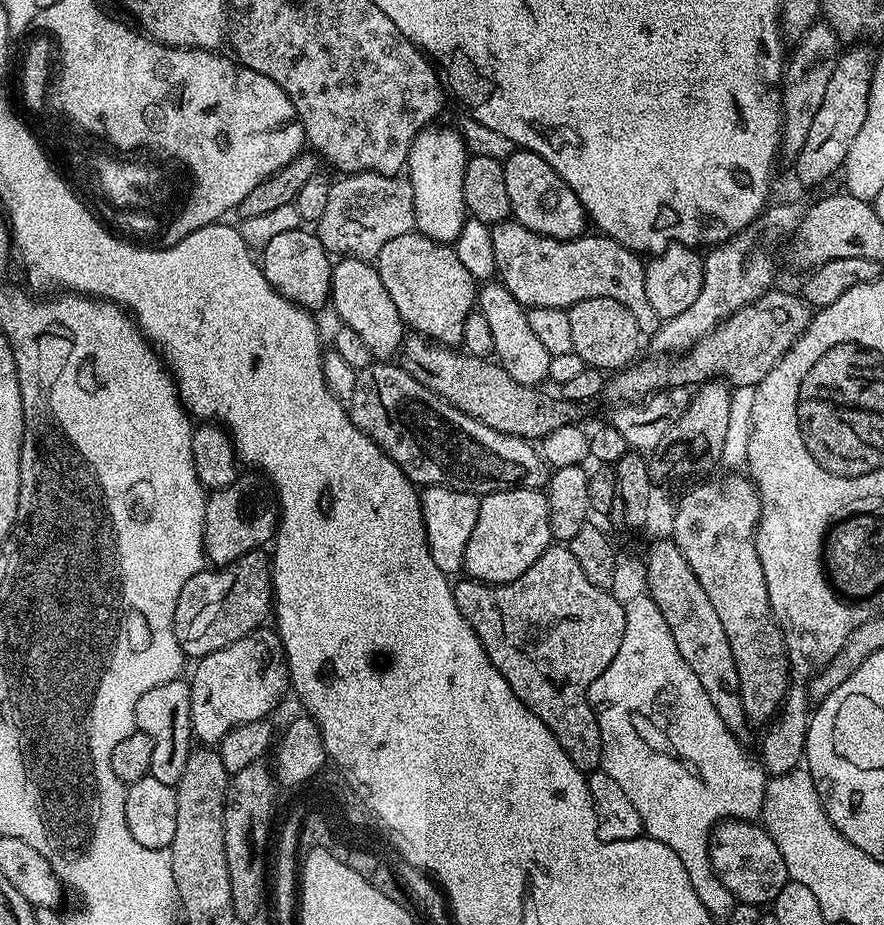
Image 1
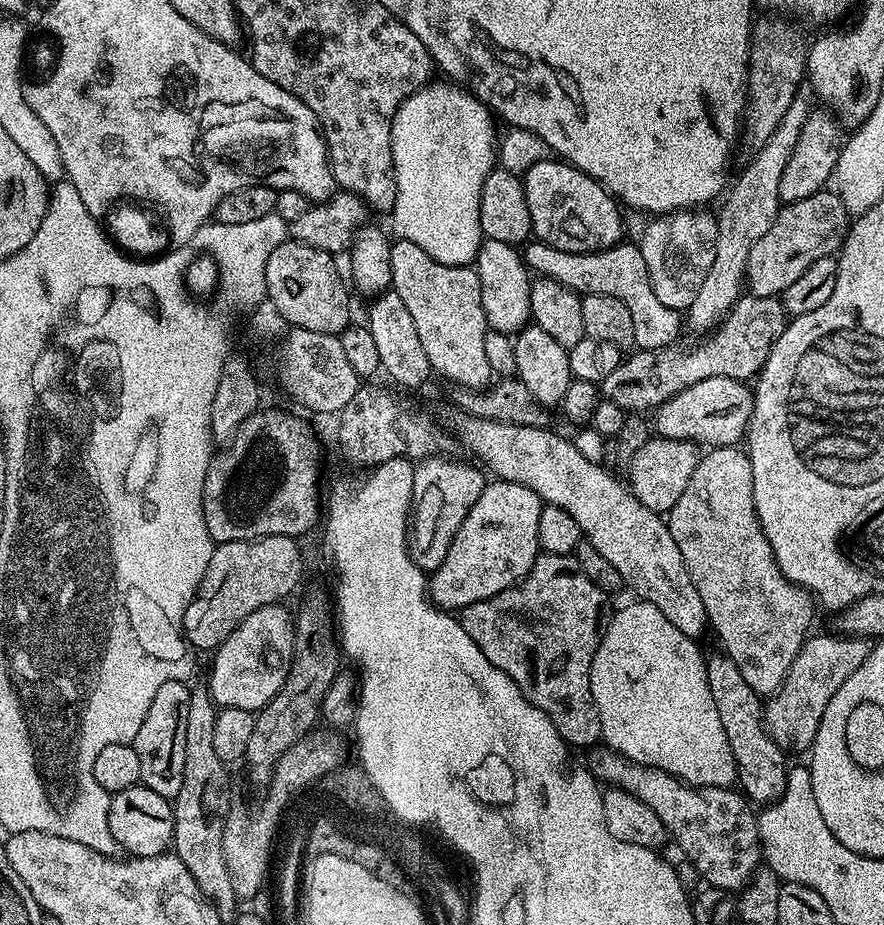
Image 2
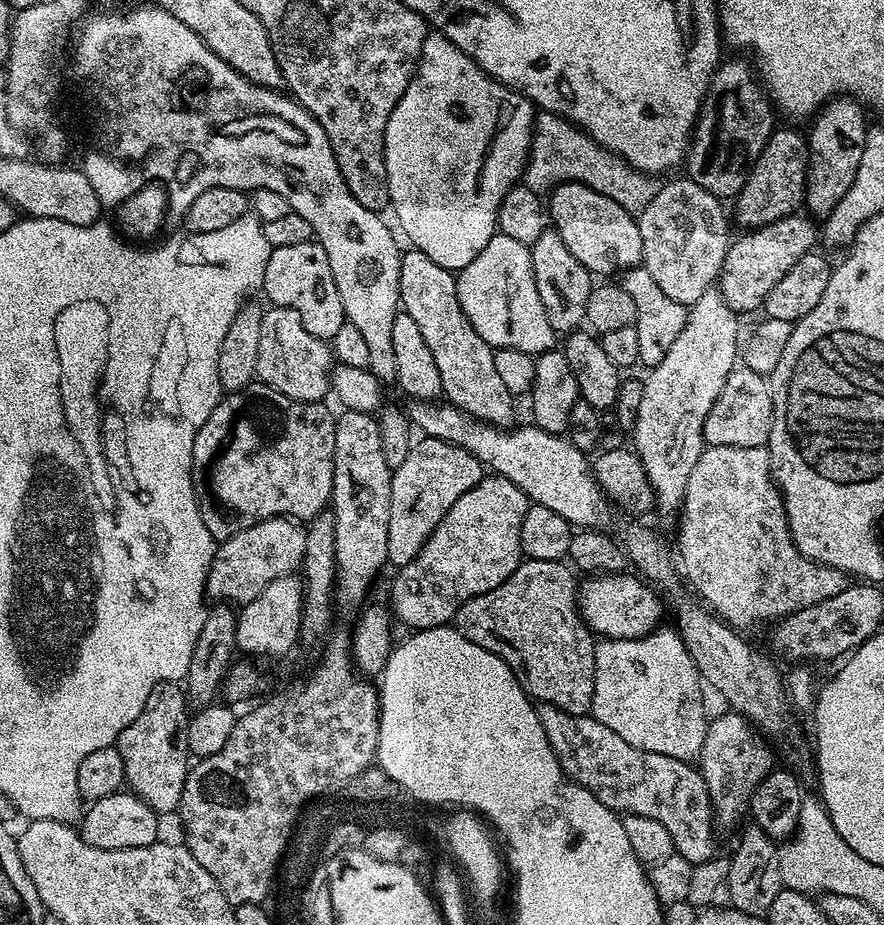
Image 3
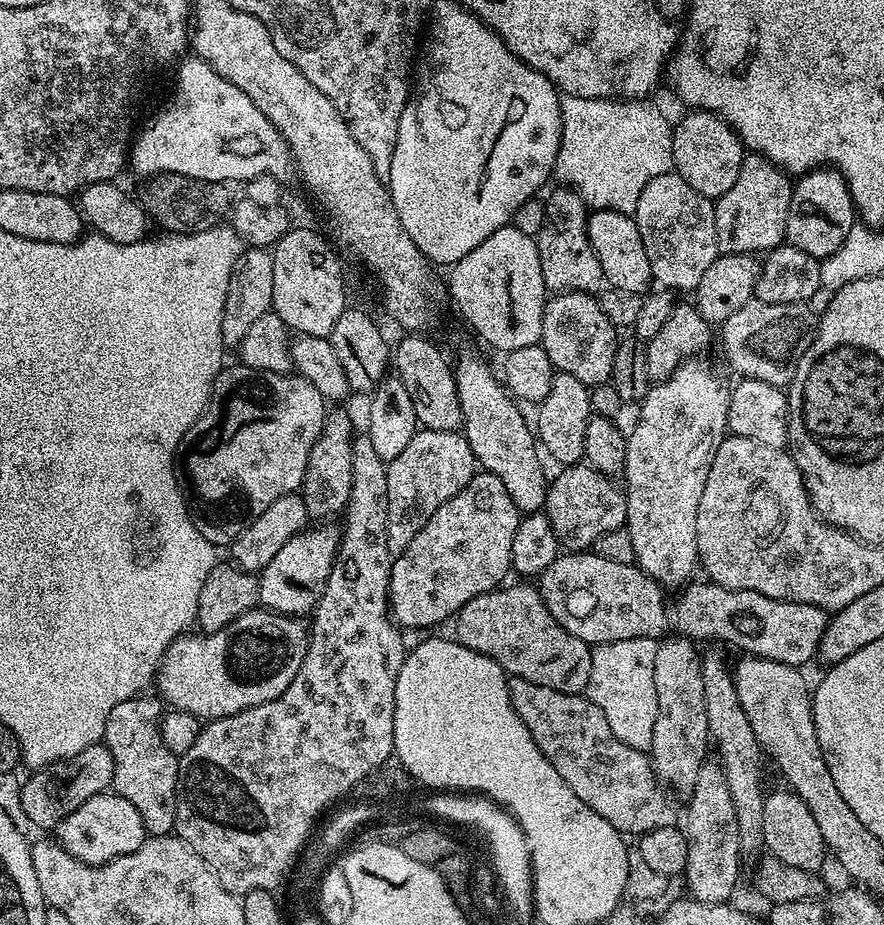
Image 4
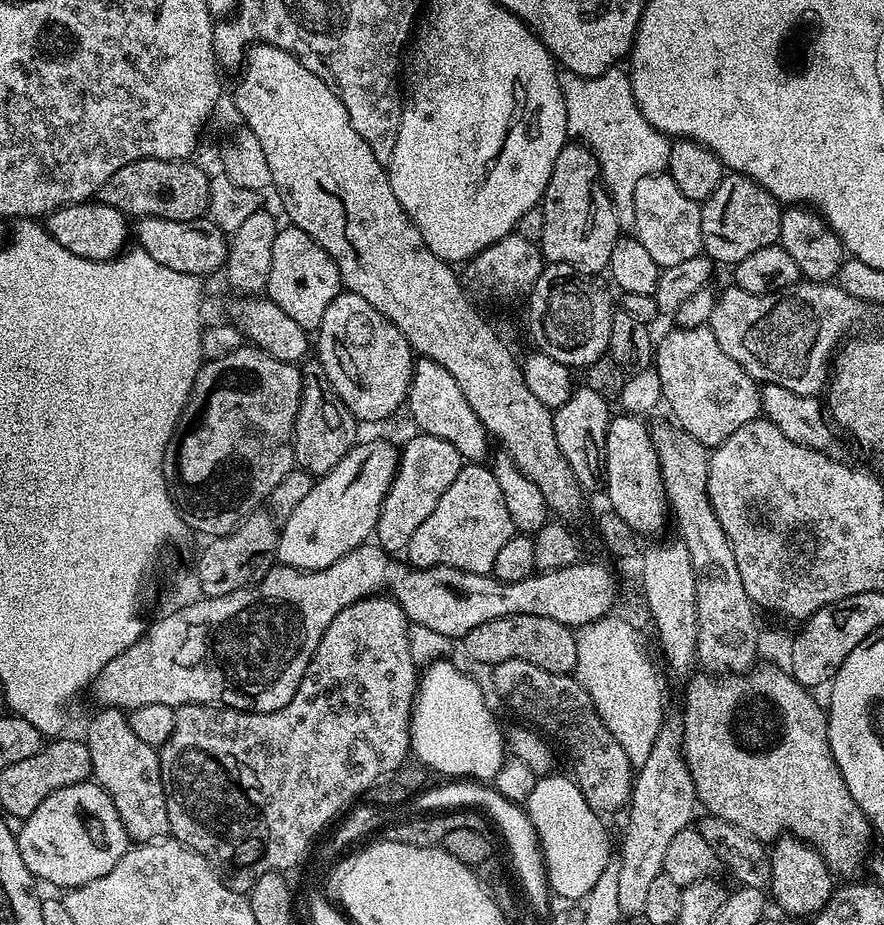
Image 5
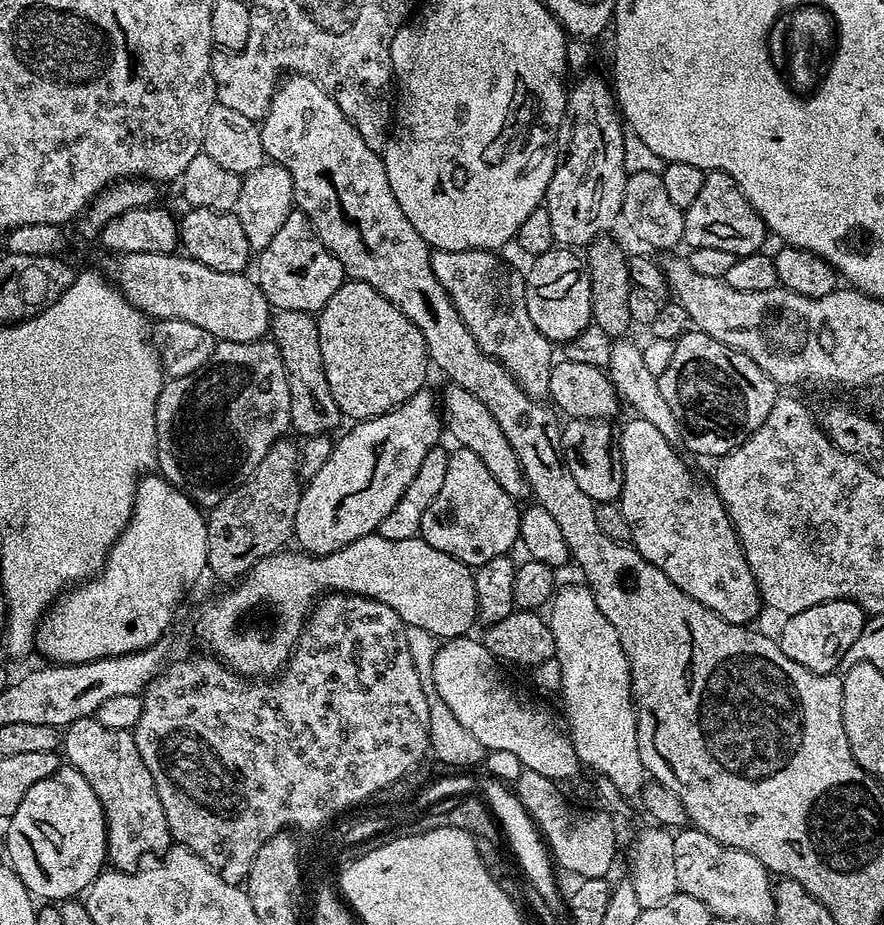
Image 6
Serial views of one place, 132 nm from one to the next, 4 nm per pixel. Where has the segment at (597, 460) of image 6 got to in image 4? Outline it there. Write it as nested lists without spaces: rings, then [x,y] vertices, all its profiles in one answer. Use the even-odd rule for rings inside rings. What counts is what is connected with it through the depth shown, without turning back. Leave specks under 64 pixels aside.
[[[556,372],[550,382],[550,394],[535,409],[534,435],[539,447],[557,460],[557,465],[578,464],[584,460],[586,446],[586,426],[594,415],[592,411],[592,393],[589,385],[578,382],[574,374]]]

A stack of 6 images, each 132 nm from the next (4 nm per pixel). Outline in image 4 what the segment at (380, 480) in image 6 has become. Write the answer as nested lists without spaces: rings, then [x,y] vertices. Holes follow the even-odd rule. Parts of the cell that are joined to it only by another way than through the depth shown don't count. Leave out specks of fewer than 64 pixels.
[[[320,522],[290,538],[258,573],[259,603],[269,612],[282,612],[287,616],[303,617],[311,613],[330,578],[332,563],[340,548],[340,533],[341,529],[337,525],[335,528],[332,522]]]

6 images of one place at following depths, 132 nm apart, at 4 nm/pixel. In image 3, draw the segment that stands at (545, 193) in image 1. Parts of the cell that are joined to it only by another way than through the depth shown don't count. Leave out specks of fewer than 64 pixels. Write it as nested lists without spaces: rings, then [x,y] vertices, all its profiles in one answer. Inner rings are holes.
[[[558,184],[547,197],[546,212],[551,227],[566,242],[566,250],[597,277],[611,277],[611,272],[623,274],[641,263],[642,237],[637,217],[622,210],[614,198],[606,198],[606,194],[598,194],[585,184]]]

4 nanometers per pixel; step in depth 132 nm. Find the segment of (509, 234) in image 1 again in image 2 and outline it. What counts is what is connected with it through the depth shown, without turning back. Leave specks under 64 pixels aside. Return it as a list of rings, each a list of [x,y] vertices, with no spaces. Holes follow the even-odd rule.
[[[528,242],[523,245],[522,257],[537,277],[548,276],[551,280],[562,282],[562,286],[574,293],[584,296],[606,294],[618,298],[618,302],[623,302],[626,310],[630,310],[637,349],[670,348],[679,341],[676,339],[680,336],[680,324],[682,328],[681,313],[664,306],[661,299],[654,294],[642,250],[635,243],[621,242],[600,252],[567,252],[543,242]]]

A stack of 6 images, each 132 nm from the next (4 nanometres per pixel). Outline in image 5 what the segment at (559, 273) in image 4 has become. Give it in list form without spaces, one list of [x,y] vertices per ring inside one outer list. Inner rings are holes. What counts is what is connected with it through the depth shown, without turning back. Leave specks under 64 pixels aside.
[[[579,142],[565,144],[554,162],[542,207],[546,227],[538,245],[543,259],[548,264],[565,264],[581,274],[603,273],[622,229],[591,148]]]

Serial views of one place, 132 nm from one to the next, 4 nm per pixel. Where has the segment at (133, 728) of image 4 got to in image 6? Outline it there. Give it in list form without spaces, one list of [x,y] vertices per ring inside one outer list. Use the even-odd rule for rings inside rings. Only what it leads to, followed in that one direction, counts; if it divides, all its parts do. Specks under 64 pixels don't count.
[[[87,716],[86,718],[78,718],[74,723],[68,725],[62,732],[62,756],[65,761],[74,770],[78,770],[78,774],[82,774],[82,778],[86,778],[86,782],[90,782],[90,786],[94,790],[94,794],[98,794],[98,802],[102,802],[102,810],[104,811],[104,824],[108,827],[108,855],[107,863],[113,869],[122,872],[131,872],[141,867],[143,858],[147,852],[157,852],[163,854],[168,851],[173,843],[172,835],[168,829],[166,822],[166,814],[162,810],[162,802],[158,798],[158,790],[154,786],[154,778],[150,778],[150,770],[146,770],[146,762],[142,762],[142,754],[138,754],[138,746],[136,745],[135,735],[129,730],[109,730],[106,726],[102,726],[102,722],[98,722],[95,716]]]

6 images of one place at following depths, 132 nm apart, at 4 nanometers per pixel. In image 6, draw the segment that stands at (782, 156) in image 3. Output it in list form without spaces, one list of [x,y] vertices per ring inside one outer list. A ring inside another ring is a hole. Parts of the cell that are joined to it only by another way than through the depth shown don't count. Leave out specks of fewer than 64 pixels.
[[[709,171],[702,182],[702,191],[690,207],[683,209],[684,236],[683,243],[689,249],[711,248],[713,250],[730,250],[735,256],[745,256],[761,251],[765,247],[764,239],[770,233],[765,228],[762,218],[750,206],[742,190],[725,172]]]

